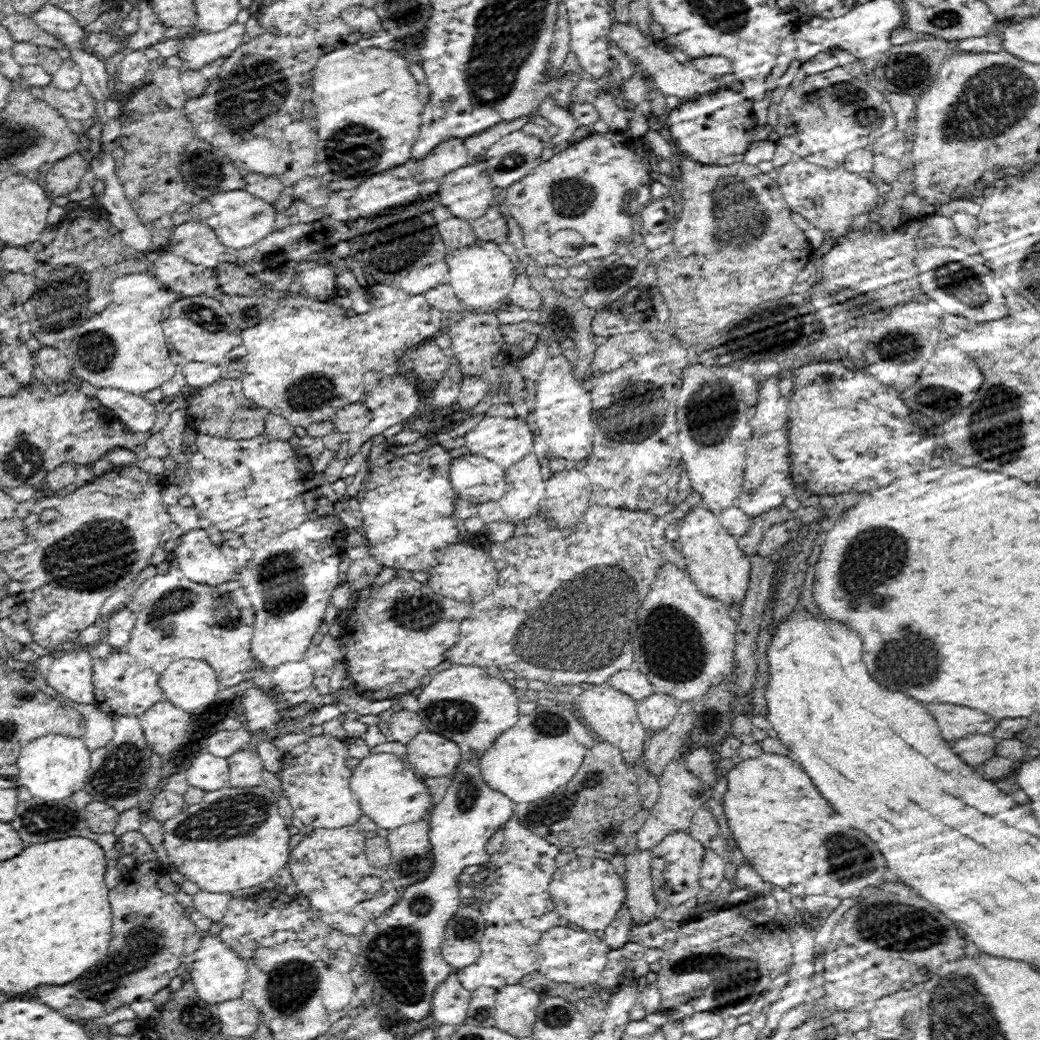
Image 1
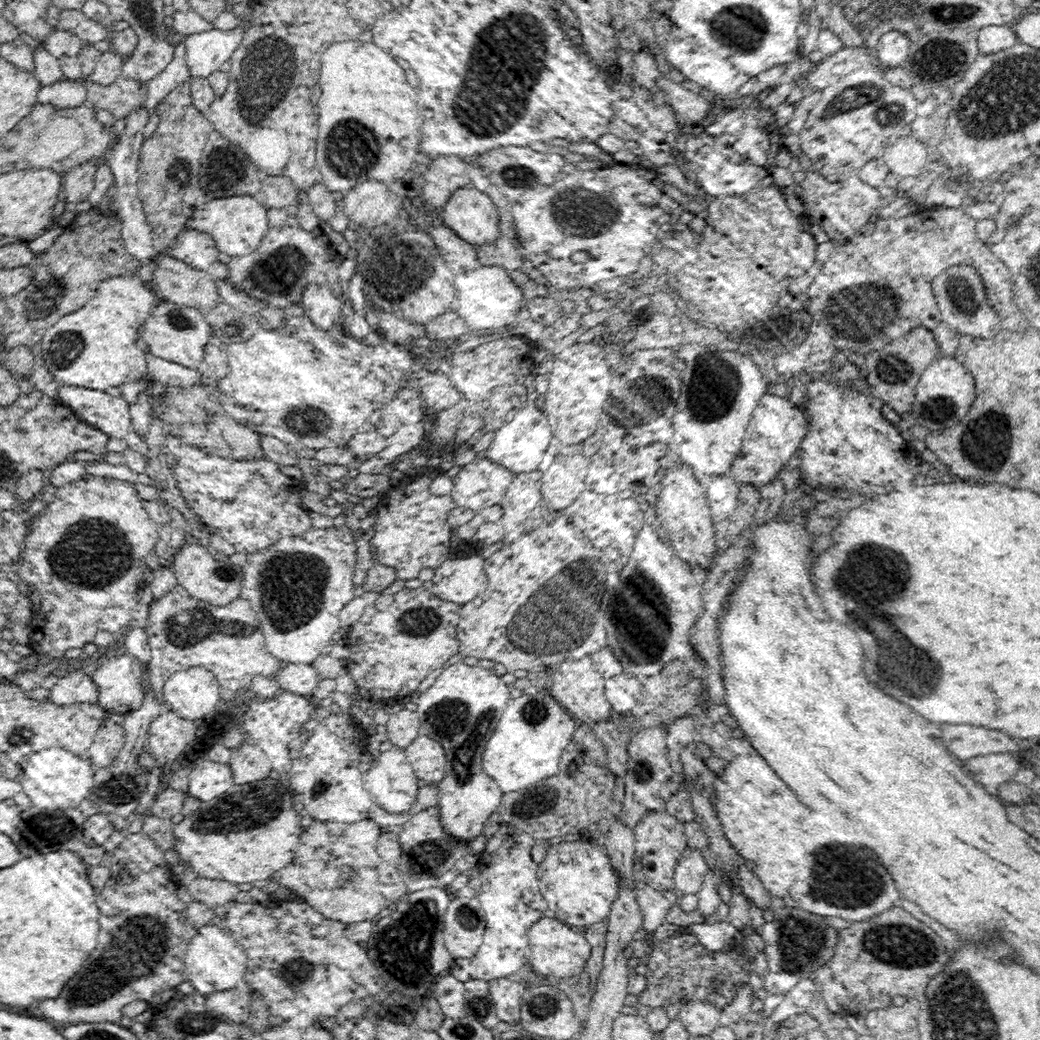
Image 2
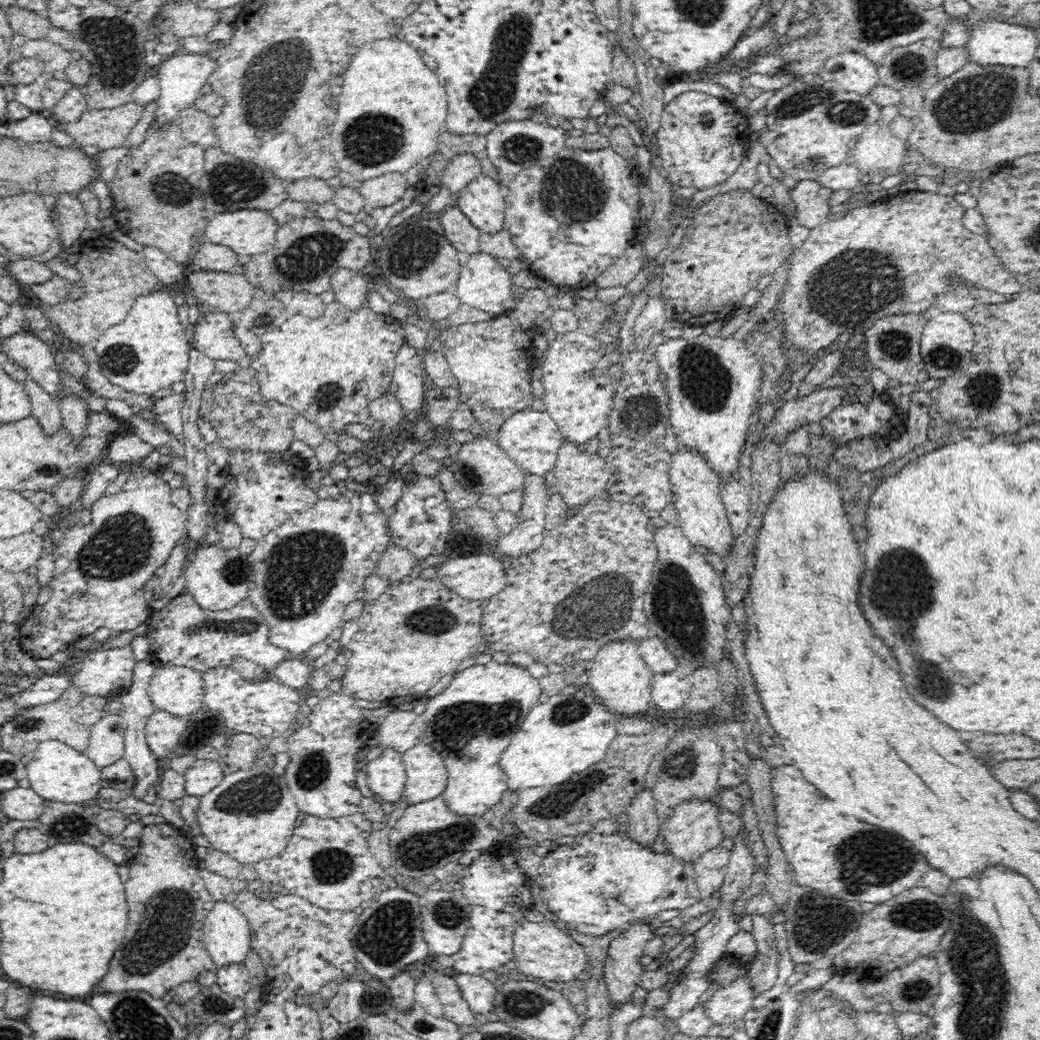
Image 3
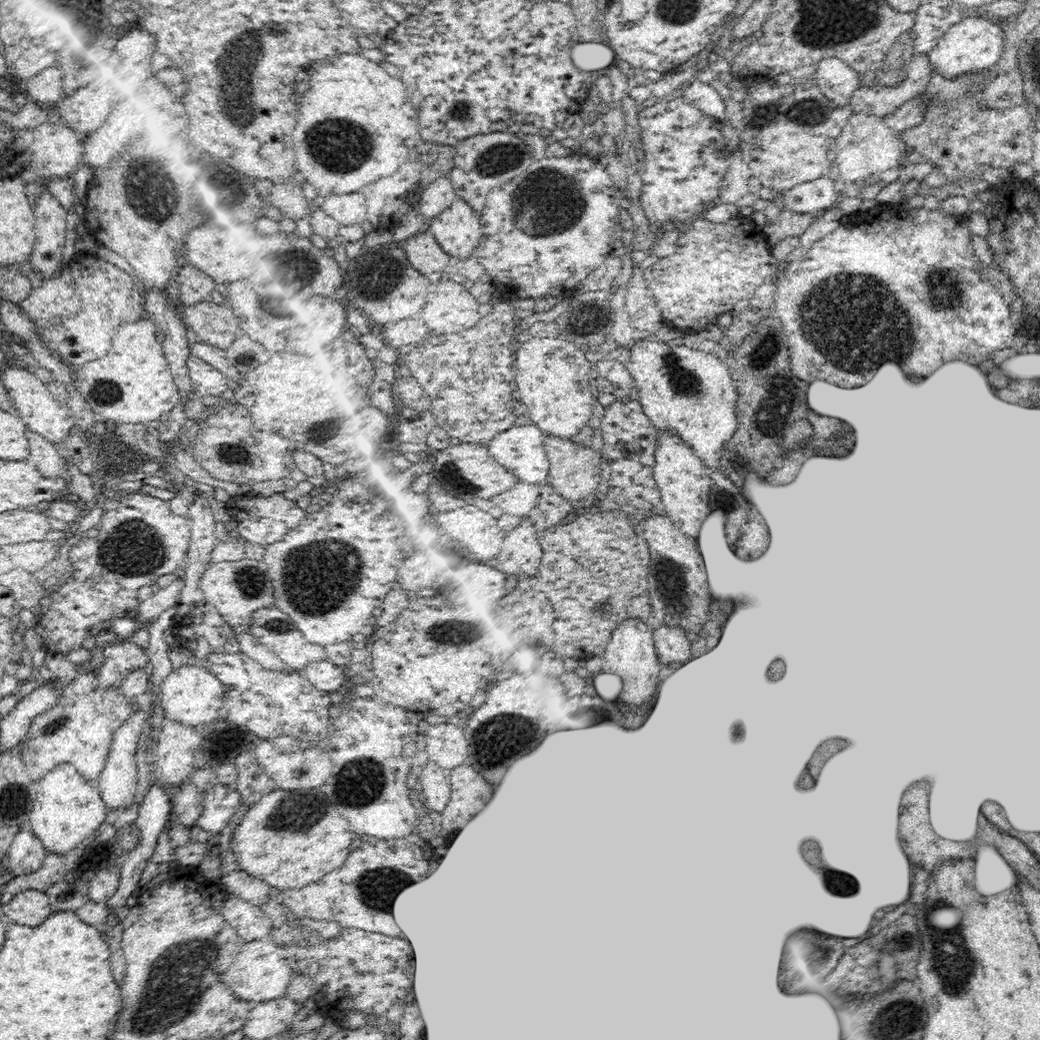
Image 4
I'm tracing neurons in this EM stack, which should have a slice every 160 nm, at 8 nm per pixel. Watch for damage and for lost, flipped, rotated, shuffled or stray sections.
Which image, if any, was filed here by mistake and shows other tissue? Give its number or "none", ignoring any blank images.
none

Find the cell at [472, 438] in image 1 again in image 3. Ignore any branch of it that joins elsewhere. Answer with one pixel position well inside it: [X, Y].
[531, 437]

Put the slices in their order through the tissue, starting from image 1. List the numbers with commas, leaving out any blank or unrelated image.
1, 2, 3, 4

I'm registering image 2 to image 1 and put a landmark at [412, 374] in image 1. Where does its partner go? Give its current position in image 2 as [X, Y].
[421, 400]

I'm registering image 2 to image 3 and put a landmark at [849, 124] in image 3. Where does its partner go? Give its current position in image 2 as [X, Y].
[880, 126]

